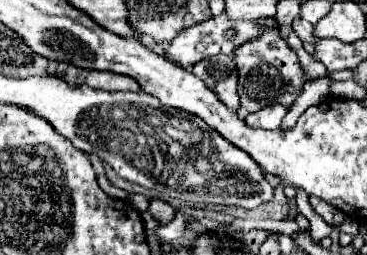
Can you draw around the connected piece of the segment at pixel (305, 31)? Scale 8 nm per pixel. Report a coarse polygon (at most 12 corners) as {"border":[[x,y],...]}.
{"border":[[293,19],[293,31],[301,41],[315,43],[313,25]]}

